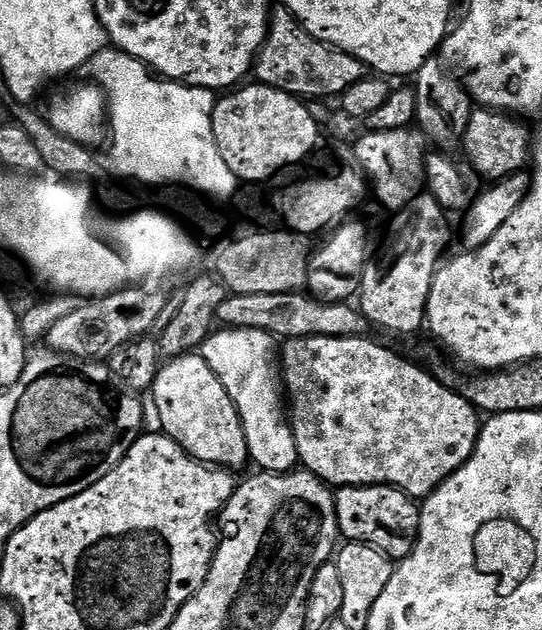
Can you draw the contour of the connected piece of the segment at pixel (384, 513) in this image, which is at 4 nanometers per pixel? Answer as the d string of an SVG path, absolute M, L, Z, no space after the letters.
M392 485L343 487L335 493L339 532L348 542L372 545L392 559L409 556L419 534L420 506Z

